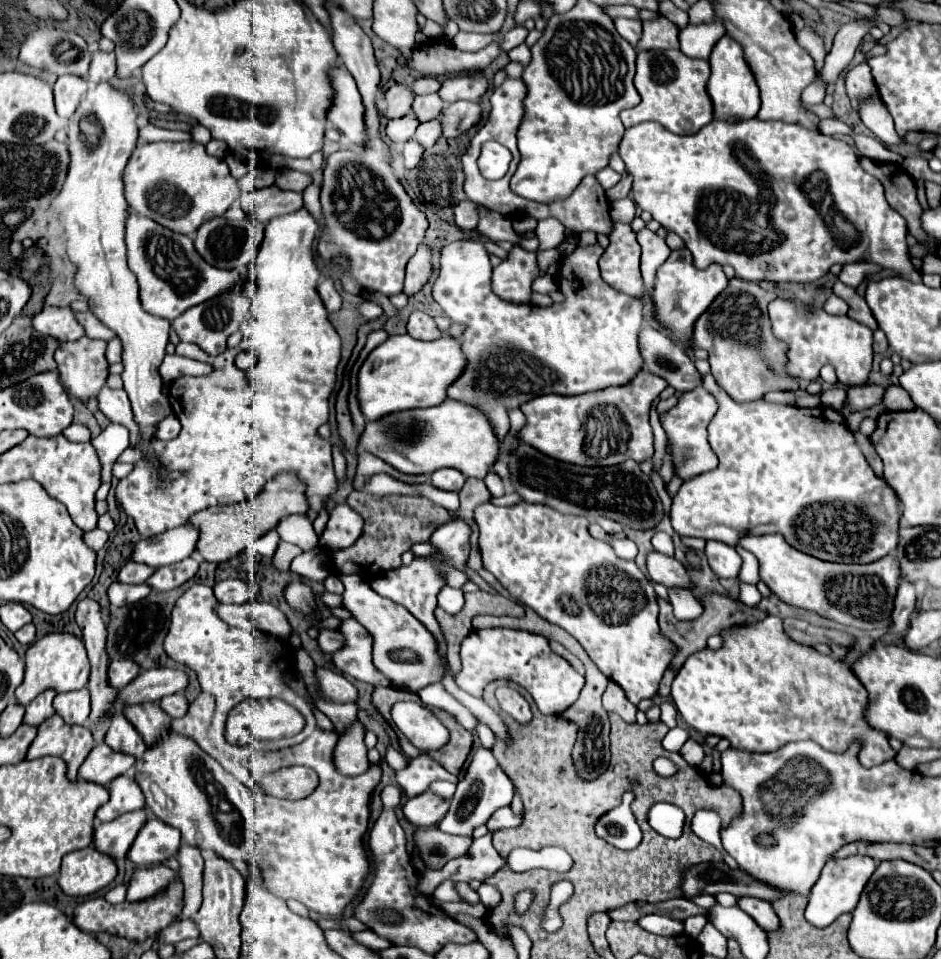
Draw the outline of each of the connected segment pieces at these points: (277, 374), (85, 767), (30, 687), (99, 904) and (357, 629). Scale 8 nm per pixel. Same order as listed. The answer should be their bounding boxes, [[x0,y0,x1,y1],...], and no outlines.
[[115,207,341,539],[79,743,135,785],[15,633,89,705],[73,881,183,941],[333,619,395,687]]

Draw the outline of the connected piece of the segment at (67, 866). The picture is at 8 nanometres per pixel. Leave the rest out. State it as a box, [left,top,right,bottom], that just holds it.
[59,845,117,895]

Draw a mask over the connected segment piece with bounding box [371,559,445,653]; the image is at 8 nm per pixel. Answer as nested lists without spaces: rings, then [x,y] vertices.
[[[413,559],[409,565],[403,565],[403,567],[397,567],[389,573],[385,573],[383,577],[377,577],[371,581],[371,587],[381,595],[381,597],[387,597],[391,599],[393,603],[399,603],[403,605],[409,613],[413,613],[437,639],[439,647],[441,647],[441,653],[445,653],[445,641],[443,641],[443,633],[441,633],[441,627],[439,623],[435,621],[435,607],[437,607],[437,593],[441,591],[441,587],[445,585],[443,577],[439,575],[437,571],[437,563],[433,561],[427,561],[427,559]]]

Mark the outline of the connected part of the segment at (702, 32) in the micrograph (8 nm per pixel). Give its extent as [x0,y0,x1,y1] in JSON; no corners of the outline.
[679,15,725,59]

